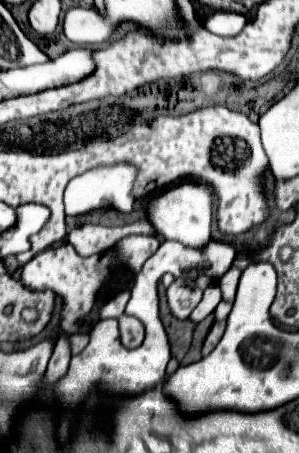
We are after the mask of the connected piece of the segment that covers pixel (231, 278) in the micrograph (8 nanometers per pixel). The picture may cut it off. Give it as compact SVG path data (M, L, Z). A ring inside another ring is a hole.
M232 266L220 279L219 287L222 291L222 299L233 303L236 295L237 285L241 276L241 271Z

